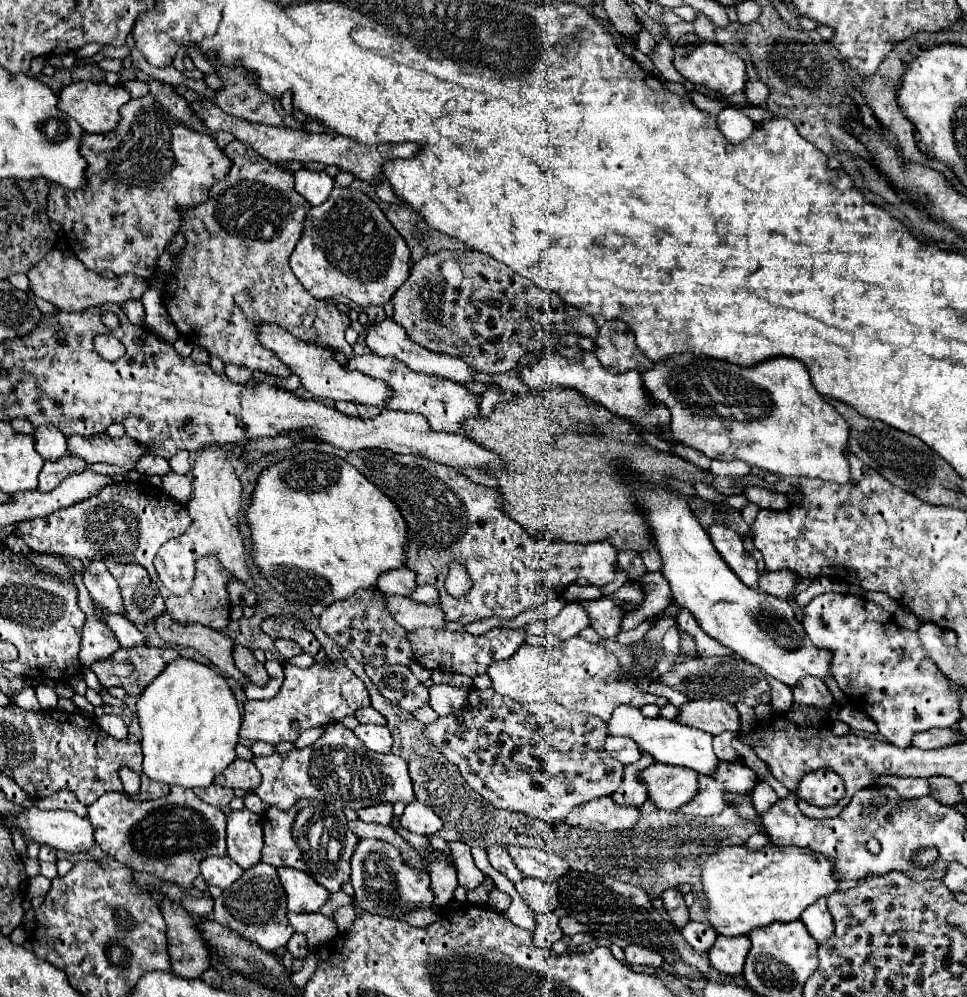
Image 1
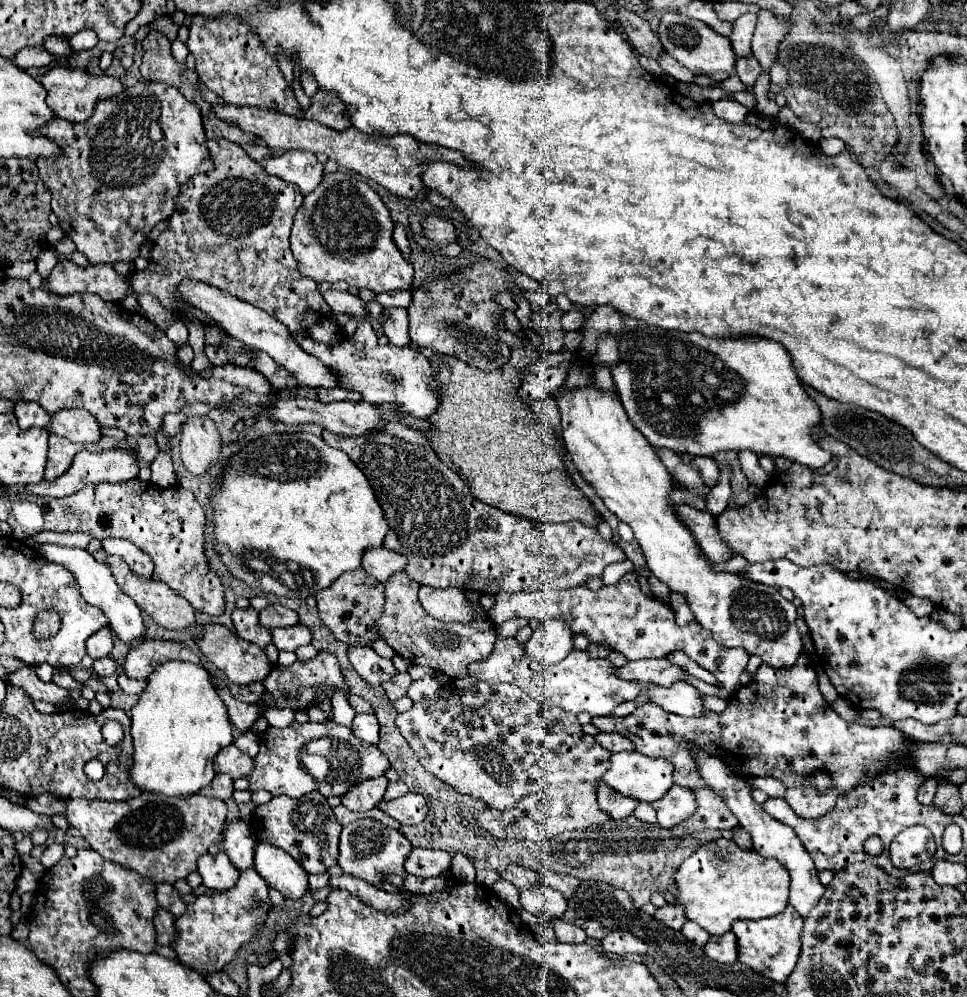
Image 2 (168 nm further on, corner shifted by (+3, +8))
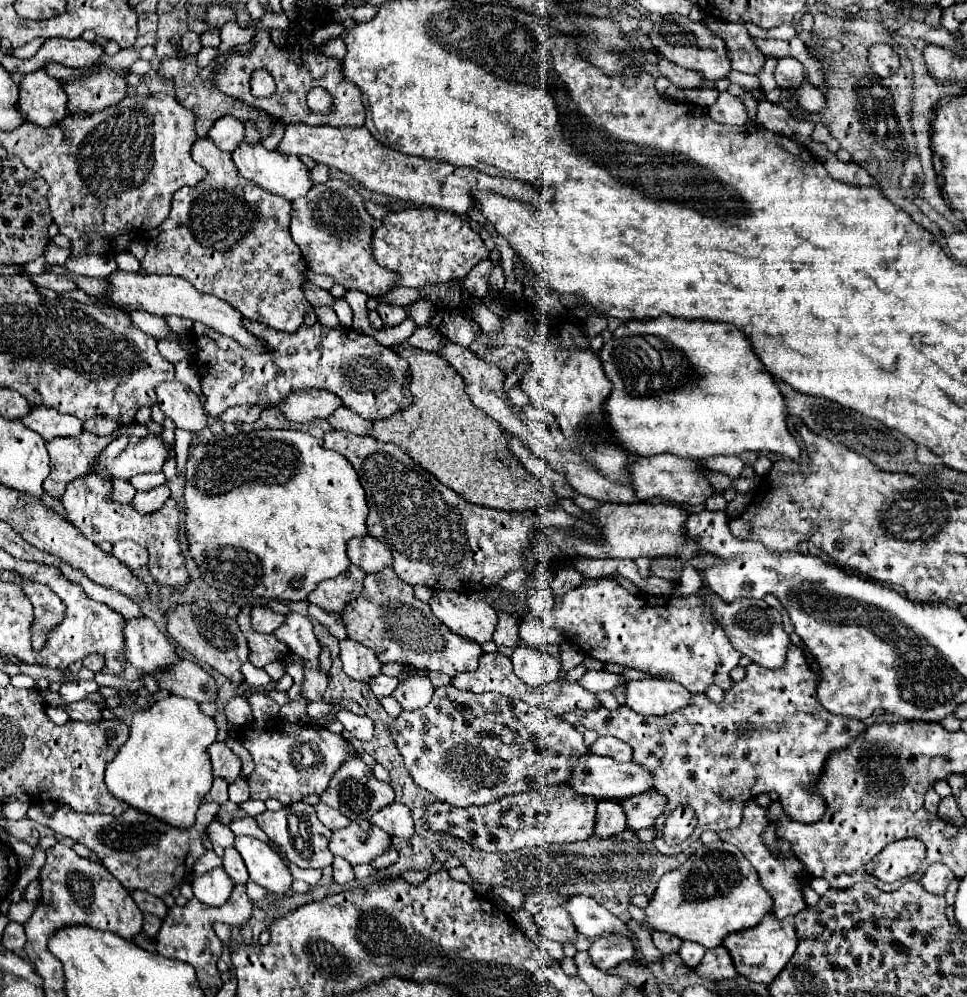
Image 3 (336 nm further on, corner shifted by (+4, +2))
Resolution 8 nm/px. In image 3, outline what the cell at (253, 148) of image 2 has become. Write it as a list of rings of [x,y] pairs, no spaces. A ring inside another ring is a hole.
[[[223,116],[215,122],[215,126],[211,128],[211,134],[209,134],[217,146],[223,150],[223,152],[235,152],[235,148],[239,146],[237,142],[245,138],[245,126],[235,120],[233,116]]]

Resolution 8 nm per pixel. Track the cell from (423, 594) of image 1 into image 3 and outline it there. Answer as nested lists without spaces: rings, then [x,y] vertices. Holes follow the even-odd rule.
[[[391,568],[367,574],[363,582],[363,594],[353,604],[347,604],[343,622],[347,636],[371,648],[377,654],[379,662],[399,662],[411,668],[437,670],[445,672],[451,678],[461,672],[475,670],[475,664],[483,654],[481,646],[475,640],[463,638],[445,628],[435,618],[435,614],[431,614],[429,606],[415,598],[413,586],[399,580],[399,576]]]

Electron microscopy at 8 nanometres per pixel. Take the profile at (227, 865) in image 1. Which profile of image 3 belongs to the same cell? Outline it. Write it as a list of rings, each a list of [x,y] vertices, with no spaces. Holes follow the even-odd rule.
[[[219,866],[213,868],[211,872],[205,872],[203,876],[197,876],[191,886],[199,902],[207,906],[223,906],[231,896],[235,884],[231,882],[231,878],[227,878],[227,872],[223,872],[223,868]]]

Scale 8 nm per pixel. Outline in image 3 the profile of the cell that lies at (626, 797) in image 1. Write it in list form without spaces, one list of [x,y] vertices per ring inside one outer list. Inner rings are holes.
[[[599,802],[597,818],[595,818],[595,836],[609,838],[627,828],[627,816],[623,814],[623,806],[619,802]]]

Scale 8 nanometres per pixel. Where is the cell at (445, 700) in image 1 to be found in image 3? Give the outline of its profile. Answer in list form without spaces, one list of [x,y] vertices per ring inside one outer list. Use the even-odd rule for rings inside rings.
[[[417,676],[401,682],[393,694],[393,698],[403,706],[403,710],[417,710],[427,706],[433,696],[433,686],[427,676]]]

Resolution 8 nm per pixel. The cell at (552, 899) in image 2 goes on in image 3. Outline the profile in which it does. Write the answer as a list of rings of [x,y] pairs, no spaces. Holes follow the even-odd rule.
[[[563,906],[555,908],[543,908],[537,916],[535,922],[539,926],[539,932],[547,940],[555,942],[565,942],[565,940],[575,940],[577,932],[575,926],[571,926],[571,918]]]

